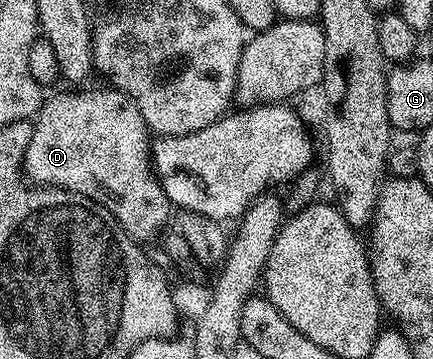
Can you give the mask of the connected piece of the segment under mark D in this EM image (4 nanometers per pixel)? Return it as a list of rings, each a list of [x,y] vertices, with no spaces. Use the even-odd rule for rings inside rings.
[[[64,89],[61,95],[49,94],[44,102],[40,104],[40,111],[34,116],[32,123],[32,136],[30,137],[30,145],[24,147],[24,162],[22,164],[22,171],[25,176],[33,184],[43,185],[45,187],[61,187],[67,191],[80,193],[85,200],[102,205],[106,209],[110,209],[110,213],[114,213],[114,217],[122,225],[122,229],[126,229],[126,233],[131,239],[136,240],[141,245],[148,245],[148,242],[159,236],[165,230],[164,226],[169,226],[170,220],[174,215],[174,208],[172,202],[166,197],[166,193],[162,189],[160,179],[156,176],[152,165],[152,144],[153,140],[150,138],[150,132],[146,121],[142,117],[142,113],[138,109],[138,105],[134,105],[134,101],[128,95],[123,95],[121,91],[115,89],[107,89],[108,91],[84,91],[88,89]]]

